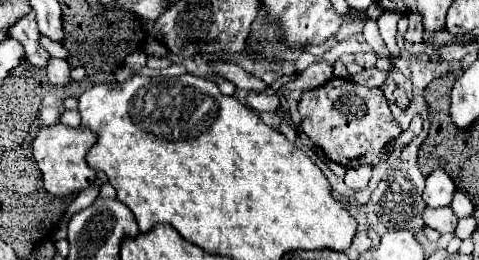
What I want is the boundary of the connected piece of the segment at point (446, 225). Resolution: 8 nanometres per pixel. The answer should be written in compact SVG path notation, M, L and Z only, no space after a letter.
M427 207L423 213L423 221L427 227L437 229L439 233L451 233L455 231L455 225L457 225L457 217L451 207L439 207L439 209Z

